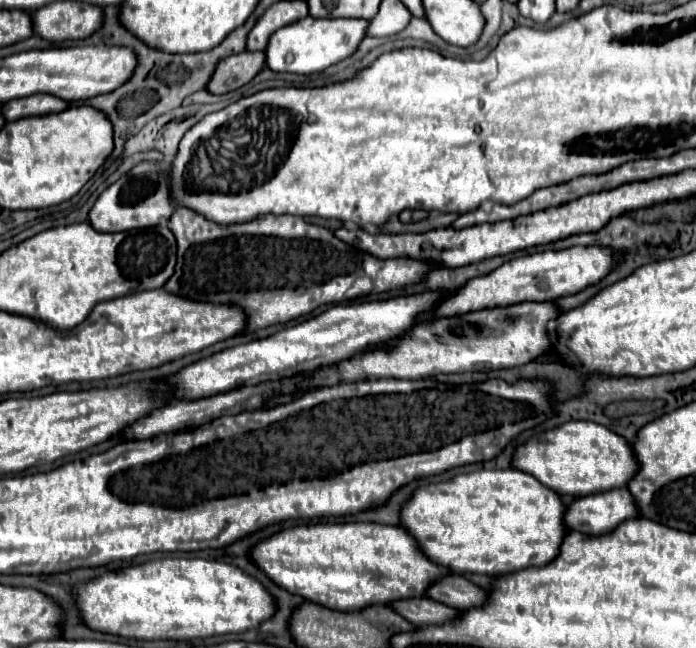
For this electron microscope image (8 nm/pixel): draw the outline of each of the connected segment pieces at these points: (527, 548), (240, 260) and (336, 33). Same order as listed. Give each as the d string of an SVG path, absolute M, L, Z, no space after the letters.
M509 468L509 470L477 470L471 474L459 474L451 482L431 484L415 492L411 502L403 508L403 526L419 540L419 546L433 562L441 562L457 574L477 572L503 576L531 566L547 566L561 550L567 536L565 526L567 506L559 494L535 476Z
M177 208L171 214L167 224L177 240L177 264L175 264L175 274L167 280L163 288L169 294L195 300L195 302L241 306L247 318L243 334L273 324L285 324L299 316L307 316L315 308L325 304L343 302L347 290L361 276L369 276L373 280L375 292L387 292L411 282L419 282L425 276L425 272L433 268L431 264L415 262L411 258L375 260L375 256L365 254L335 238L333 232L329 232L327 228L313 226L303 218L257 218L255 222L247 222L243 226L219 226L215 222L203 220L203 216L199 214L191 214L191 210L187 208Z
M303 18L283 30L277 30L267 44L267 66L275 72L293 72L293 74L315 74L323 72L325 68L349 58L357 52L359 44L367 36L369 20L357 18L337 18L337 20L317 20L317 18Z

